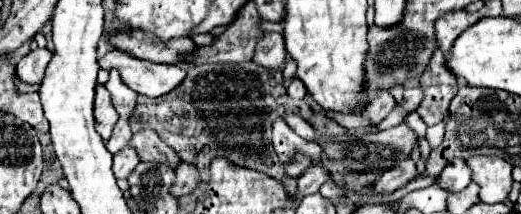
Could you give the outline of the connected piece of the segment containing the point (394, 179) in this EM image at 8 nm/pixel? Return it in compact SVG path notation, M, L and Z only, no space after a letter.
M403 158L399 166L393 166L389 170L383 172L383 176L375 182L375 190L377 192L393 192L401 186L405 186L409 180L413 180L417 174L417 168L415 168L415 162L413 158Z

